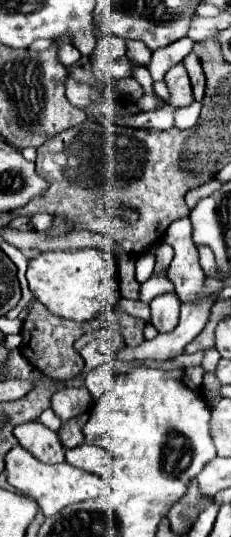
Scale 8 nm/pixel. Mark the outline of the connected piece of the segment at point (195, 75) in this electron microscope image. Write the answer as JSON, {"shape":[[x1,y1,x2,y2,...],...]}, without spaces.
{"shape":[[188,54,184,58,184,66,188,70,188,76,190,76,190,84,192,84,192,92,194,92,194,100,202,100,204,96,204,86,206,86,206,80,204,80,204,72,200,68,200,60,196,60,196,54]]}

